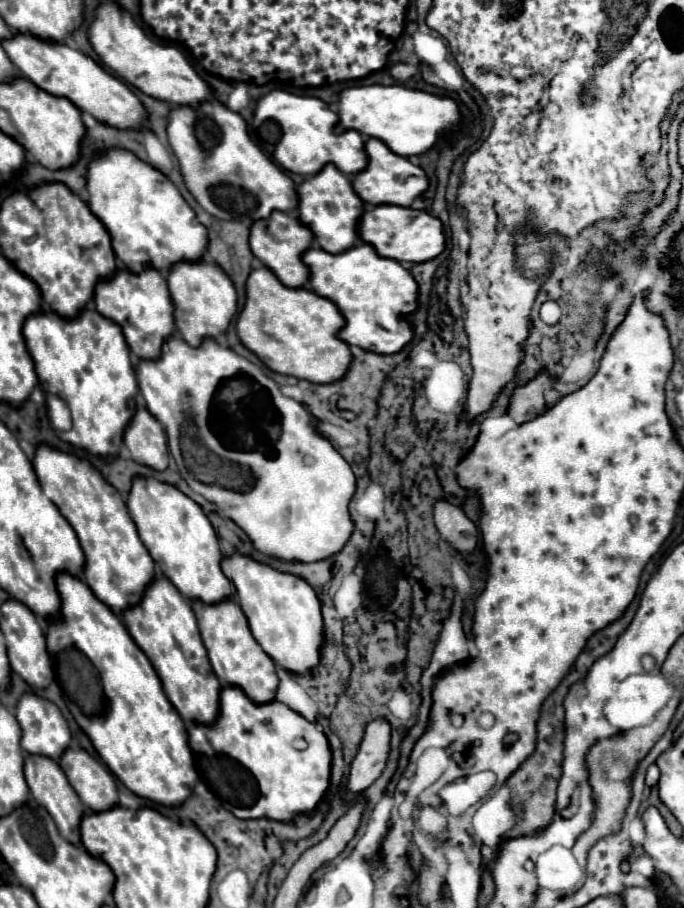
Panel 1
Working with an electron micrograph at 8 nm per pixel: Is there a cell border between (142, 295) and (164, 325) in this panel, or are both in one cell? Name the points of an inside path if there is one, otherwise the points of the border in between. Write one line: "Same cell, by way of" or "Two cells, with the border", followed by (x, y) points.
Same cell, by way of (150, 312)

